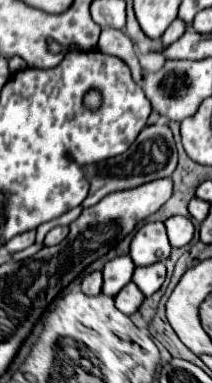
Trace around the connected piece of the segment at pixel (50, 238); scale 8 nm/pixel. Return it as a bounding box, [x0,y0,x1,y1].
[44,227,68,247]

